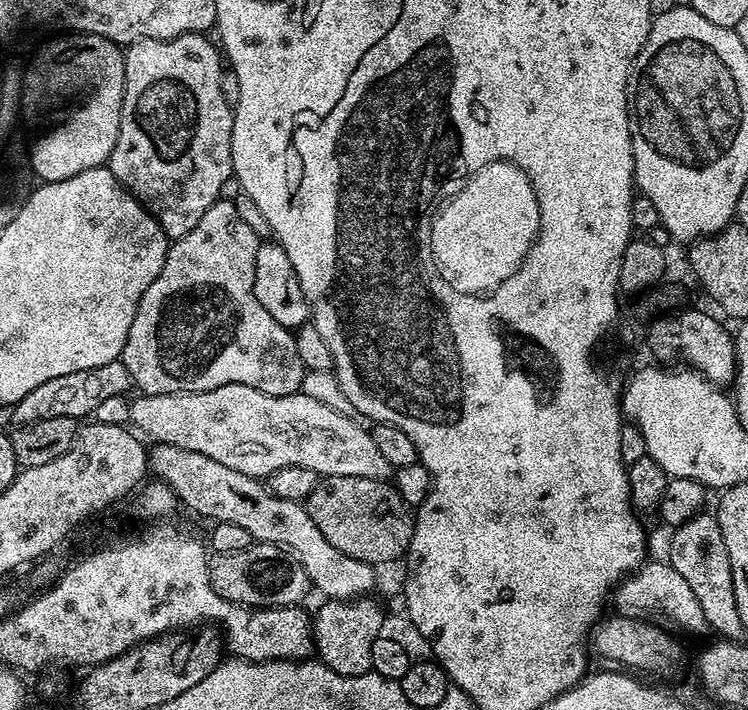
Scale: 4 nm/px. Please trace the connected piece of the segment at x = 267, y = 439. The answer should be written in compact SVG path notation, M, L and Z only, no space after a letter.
M231 384L230 386L218 386L214 390L183 390L184 392L174 392L172 394L150 394L140 398L135 397L132 400L131 418L133 427L141 433L146 432L153 441L168 445L178 446L182 450L198 450L198 454L206 454L206 458L214 458L214 462L222 462L222 466L230 466L230 470L238 470L238 474L255 476L257 478L269 478L276 471L282 470L283 467L300 466L306 467L317 473L320 478L336 475L353 475L354 478L370 478L387 481L393 475L394 470L386 462L386 457L378 451L378 445L374 442L371 431L364 424L359 424L350 417L344 417L337 410L331 409L330 406L323 405L315 398L307 397L302 391L285 396L275 396L266 394L254 386L242 386L241 384Z

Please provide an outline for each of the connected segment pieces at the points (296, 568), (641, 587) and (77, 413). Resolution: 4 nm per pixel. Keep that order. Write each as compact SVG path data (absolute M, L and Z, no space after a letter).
M253 542L246 550L238 550L234 554L215 553L209 559L208 573L210 586L214 586L219 596L226 598L231 604L246 604L250 608L290 608L299 605L300 599L310 592L308 574L303 565L279 544Z
M663 559L652 560L640 565L635 572L624 577L619 584L616 585L610 600L614 605L616 603L615 611L622 616L633 616L639 620L651 620L661 626L667 626L669 629L680 632L705 632L709 631L708 622L702 607L699 606L697 598L694 596L694 591L690 590L690 585L682 578L681 574L678 574L677 570L674 570L674 566L665 562Z
M123 359L106 362L106 366L94 366L94 370L78 370L78 374L62 374L62 378L50 378L42 386L34 386L26 398L11 405L13 425L33 424L46 418L70 418L79 421L80 416L91 417L97 406L106 398L123 396L132 384L133 369Z

